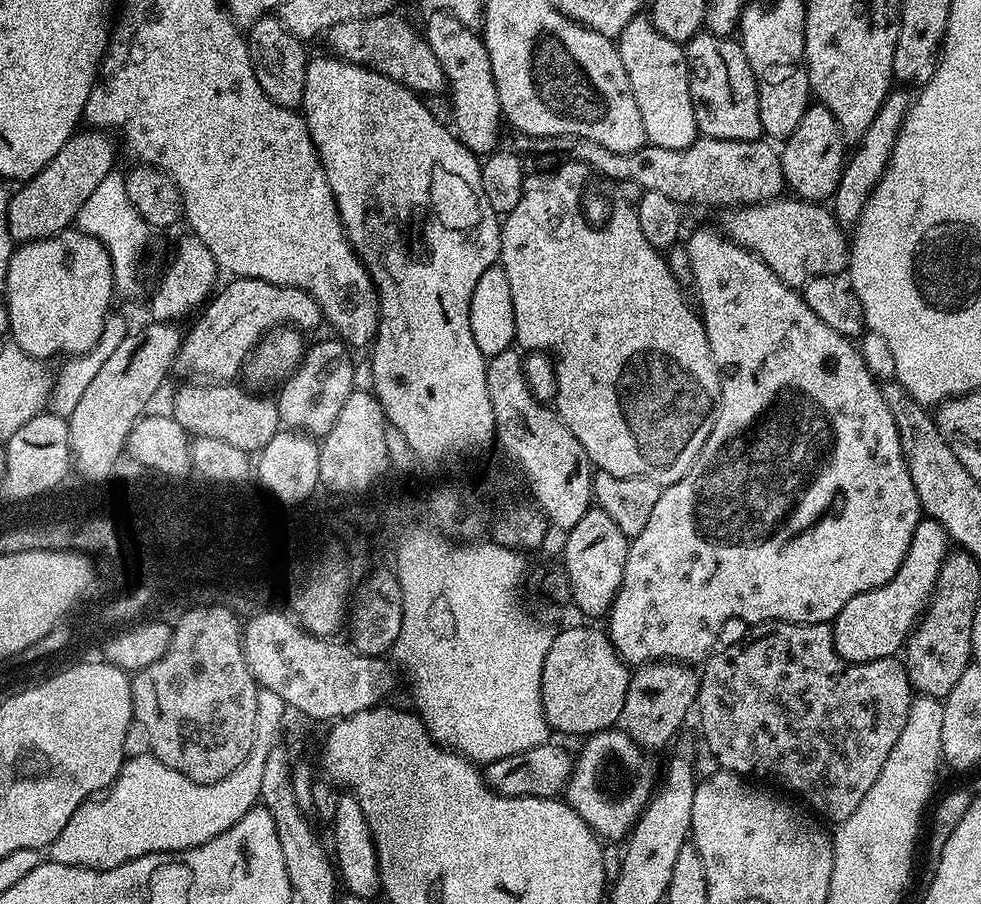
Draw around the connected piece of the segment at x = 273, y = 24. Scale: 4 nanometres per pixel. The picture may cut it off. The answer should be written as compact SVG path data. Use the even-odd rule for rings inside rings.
M276 14L259 16L247 29L246 36L250 62L258 78L258 86L262 86L269 100L278 106L299 109L304 102L306 70L310 59L309 53L304 53L305 41L298 39L290 30L286 30L286 26Z

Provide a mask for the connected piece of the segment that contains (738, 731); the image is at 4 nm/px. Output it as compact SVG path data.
M770 620L755 625L749 632L752 633L745 640L740 640L729 648L721 647L713 651L708 659L703 661L702 671L699 673L700 689L696 695L694 712L695 715L700 715L700 732L704 735L704 744L708 747L709 754L720 763L717 765L725 772L734 772L738 776L755 778L757 781L773 780L786 791L797 792L813 808L811 811L817 817L825 816L833 822L850 818L850 814L858 810L858 802L866 798L866 790L870 790L878 774L882 774L882 766L886 766L886 754L894 750L894 742L898 742L898 734L902 734L906 726L906 714L914 699L914 689L908 680L908 672L899 659L890 656L874 662L848 663L837 654L832 629L828 624L787 624L781 620Z

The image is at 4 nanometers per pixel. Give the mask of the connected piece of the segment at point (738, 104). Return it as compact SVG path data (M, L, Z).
M701 30L688 41L684 57L688 60L690 98L697 133L723 140L761 139L764 127L758 106L758 86L739 39Z

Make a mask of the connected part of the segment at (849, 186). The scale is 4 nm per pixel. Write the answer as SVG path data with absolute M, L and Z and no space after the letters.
M904 90L889 92L887 98L882 102L878 114L874 114L874 122L870 122L866 134L862 134L862 138L855 145L856 153L853 156L851 153L847 157L844 172L840 175L840 181L836 187L836 195L830 200L831 211L840 225L855 225L862 214L868 195L875 190L876 184L882 178L896 145L896 126L900 122L900 116L903 116L904 102L907 99Z

